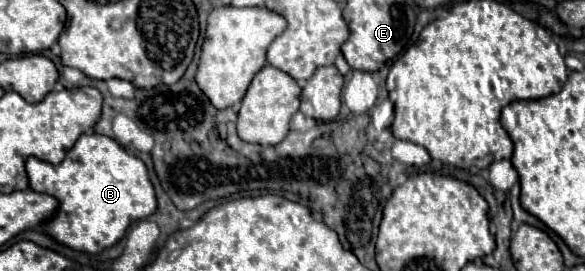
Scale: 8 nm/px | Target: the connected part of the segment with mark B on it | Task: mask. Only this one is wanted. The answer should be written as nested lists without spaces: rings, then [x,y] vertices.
[[[82,134],[56,166],[28,158],[26,172],[34,192],[52,194],[60,202],[56,216],[46,224],[50,236],[80,252],[98,254],[114,246],[132,222],[156,212],[156,192],[146,164],[102,134]]]

